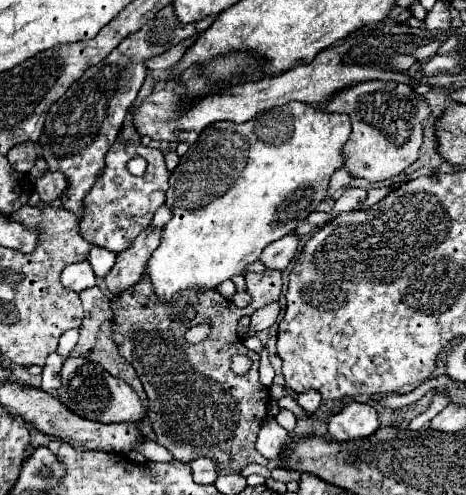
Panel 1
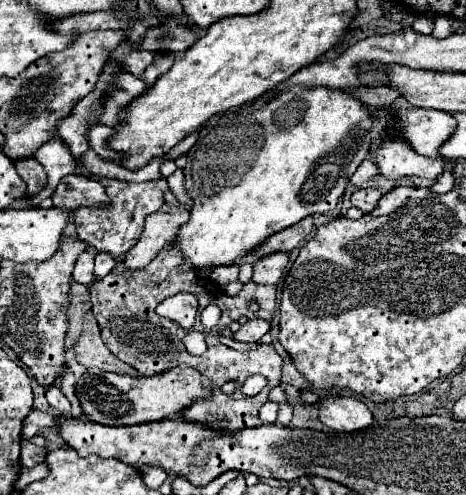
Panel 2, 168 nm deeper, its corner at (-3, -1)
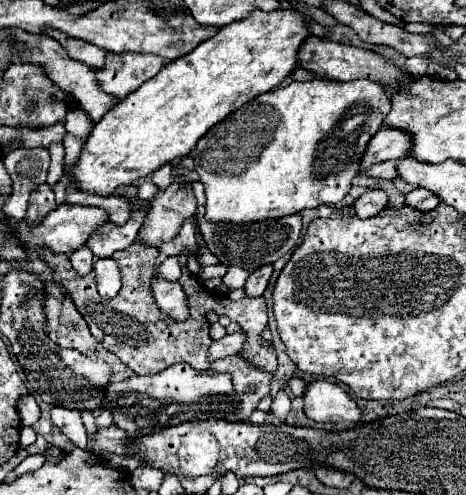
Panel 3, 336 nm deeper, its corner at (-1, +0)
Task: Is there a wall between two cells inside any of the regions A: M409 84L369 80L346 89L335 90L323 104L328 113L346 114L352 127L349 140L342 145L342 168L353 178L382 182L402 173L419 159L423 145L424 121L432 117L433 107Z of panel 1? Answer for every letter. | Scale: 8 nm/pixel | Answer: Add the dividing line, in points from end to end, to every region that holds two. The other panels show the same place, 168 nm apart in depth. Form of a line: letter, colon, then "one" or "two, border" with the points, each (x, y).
A: one

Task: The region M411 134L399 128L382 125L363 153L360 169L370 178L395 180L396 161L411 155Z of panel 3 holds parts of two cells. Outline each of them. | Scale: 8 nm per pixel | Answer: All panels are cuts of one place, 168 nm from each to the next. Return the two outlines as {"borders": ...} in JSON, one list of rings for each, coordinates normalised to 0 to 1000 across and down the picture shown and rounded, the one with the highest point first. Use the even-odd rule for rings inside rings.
{"borders":[[[[820,253],[803,271],[779,309],[773,341],[826,325],[852,325],[882,313],[882,271],[856,259]]],[[[826,325],[811,331],[798,331],[794,337],[783,339],[777,347],[785,356],[805,362],[848,364],[854,360],[850,341],[850,325]]]]}

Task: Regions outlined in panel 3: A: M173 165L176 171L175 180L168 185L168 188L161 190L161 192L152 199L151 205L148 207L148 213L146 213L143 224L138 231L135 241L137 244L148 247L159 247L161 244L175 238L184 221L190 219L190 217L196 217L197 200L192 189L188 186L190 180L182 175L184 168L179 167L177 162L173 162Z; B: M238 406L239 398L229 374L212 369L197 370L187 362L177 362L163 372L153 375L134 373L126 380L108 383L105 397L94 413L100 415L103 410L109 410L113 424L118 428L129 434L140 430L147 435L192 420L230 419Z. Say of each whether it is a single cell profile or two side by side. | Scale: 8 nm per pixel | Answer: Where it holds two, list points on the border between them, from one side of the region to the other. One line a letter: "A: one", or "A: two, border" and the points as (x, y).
A: one
B: one

